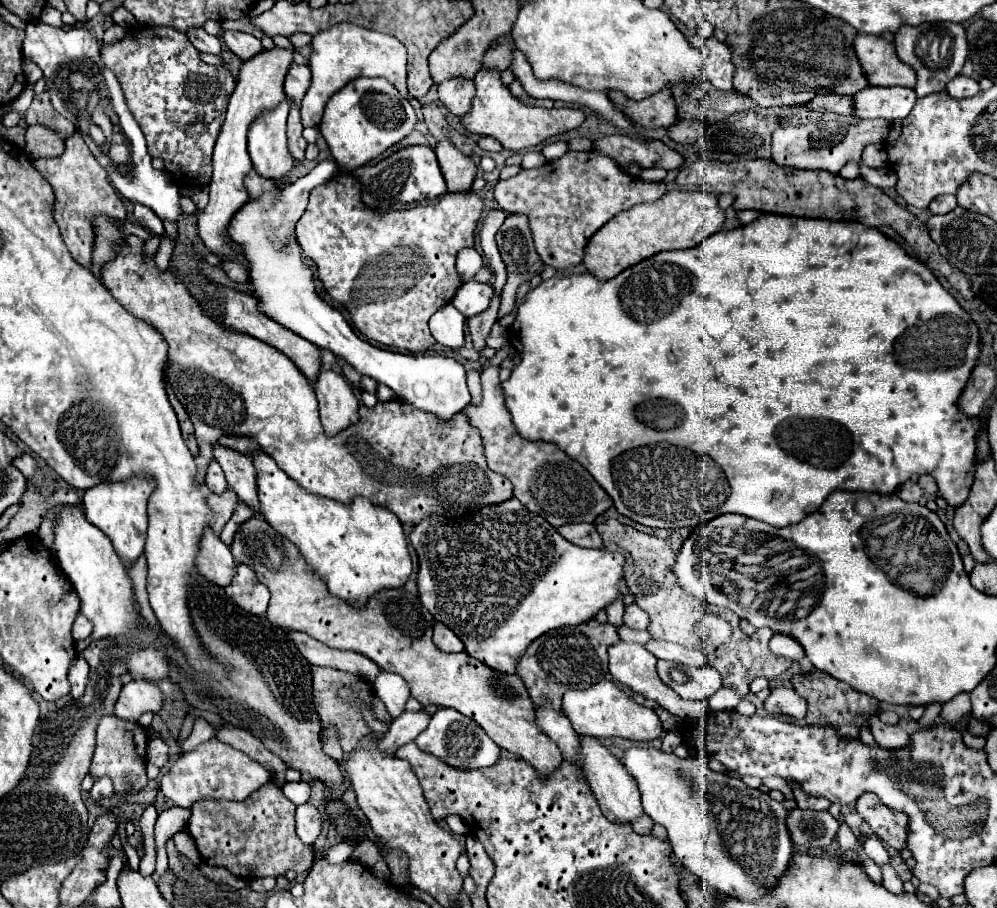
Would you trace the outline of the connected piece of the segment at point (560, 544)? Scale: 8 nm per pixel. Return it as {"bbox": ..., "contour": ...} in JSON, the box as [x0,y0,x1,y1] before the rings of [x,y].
{"bbox":[410,498,624,674],"contour":[[[516,498],[504,500],[500,504],[492,504],[492,506],[484,506],[480,510],[474,510],[470,514],[464,514],[460,518],[444,518],[444,516],[428,516],[424,518],[420,524],[414,526],[412,534],[410,534],[410,542],[418,554],[418,596],[420,602],[428,608],[428,612],[432,612],[432,616],[446,624],[462,642],[464,642],[464,650],[480,660],[482,664],[486,664],[488,668],[496,670],[496,672],[508,672],[508,674],[516,674],[516,660],[520,654],[526,652],[528,644],[532,644],[538,636],[542,636],[548,630],[560,628],[560,626],[576,626],[582,624],[590,618],[596,616],[598,610],[606,608],[612,600],[616,600],[618,596],[618,582],[624,576],[624,556],[620,556],[620,552],[608,552],[608,550],[590,550],[590,548],[580,548],[570,544],[566,538],[562,538],[554,526],[550,526],[542,516],[528,512]]]}

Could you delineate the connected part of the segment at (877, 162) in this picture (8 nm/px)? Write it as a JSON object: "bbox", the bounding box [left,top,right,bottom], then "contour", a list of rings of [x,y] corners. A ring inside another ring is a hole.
{"bbox":[862,144,888,168],"contour":[[[868,144],[868,148],[864,148],[864,152],[862,152],[862,164],[870,166],[870,168],[888,166],[888,156],[884,152],[884,146],[882,144]]]}

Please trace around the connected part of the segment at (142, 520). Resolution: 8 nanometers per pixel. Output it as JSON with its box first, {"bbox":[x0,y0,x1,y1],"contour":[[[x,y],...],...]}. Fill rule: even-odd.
{"bbox":[82,476,156,564],"contour":[[[132,476],[132,480],[96,484],[96,488],[88,488],[82,496],[86,518],[110,538],[114,550],[126,564],[136,562],[136,558],[144,550],[146,524],[148,524],[146,506],[148,506],[148,496],[152,494],[152,488],[156,488],[152,480],[144,480],[144,476]]]}

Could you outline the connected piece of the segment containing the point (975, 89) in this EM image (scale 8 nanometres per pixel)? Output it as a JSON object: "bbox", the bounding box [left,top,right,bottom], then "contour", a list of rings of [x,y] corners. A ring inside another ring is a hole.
{"bbox":[946,76,980,98],"contour":[[[956,76],[946,90],[954,96],[954,98],[968,98],[968,96],[976,96],[980,92],[980,86],[976,80],[966,78],[966,76]]]}

